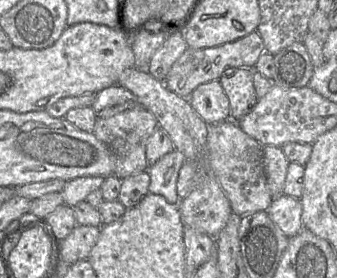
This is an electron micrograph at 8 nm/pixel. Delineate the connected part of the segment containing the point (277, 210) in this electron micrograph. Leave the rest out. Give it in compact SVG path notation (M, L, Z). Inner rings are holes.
M280 194L273 198L267 213L288 237L292 237L304 229L301 219L302 204L300 199Z

